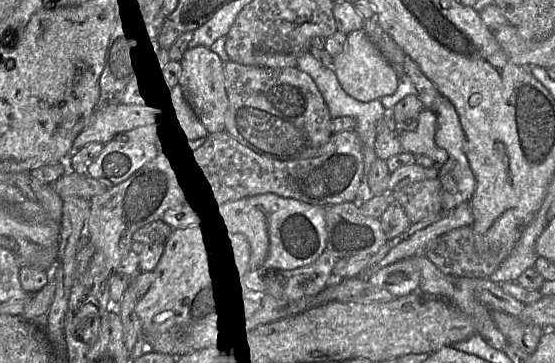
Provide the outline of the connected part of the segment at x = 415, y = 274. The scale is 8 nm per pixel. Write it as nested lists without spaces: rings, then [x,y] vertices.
[[[410,257],[381,268],[368,278],[372,285],[387,290],[395,298],[419,292],[421,271],[418,258]]]

